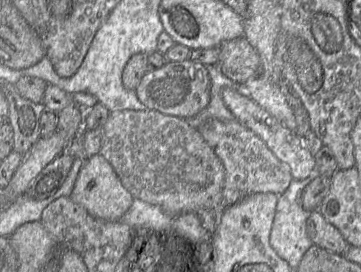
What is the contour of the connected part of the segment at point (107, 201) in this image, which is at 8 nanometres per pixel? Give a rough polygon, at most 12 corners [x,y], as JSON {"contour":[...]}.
{"contour":[[101,154],[85,159],[70,197],[121,220],[134,200]]}

